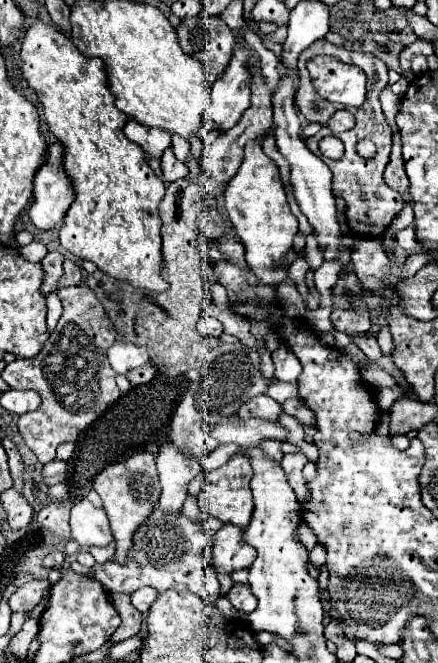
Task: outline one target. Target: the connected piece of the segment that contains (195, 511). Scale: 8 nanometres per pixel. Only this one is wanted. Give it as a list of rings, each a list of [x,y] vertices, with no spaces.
[[[187,497],[187,501],[185,501],[185,507],[183,507],[183,515],[185,517],[189,517],[193,523],[201,523],[203,519],[205,519],[205,515],[201,513],[201,509],[199,509],[199,503],[197,503],[197,499],[195,497]]]

